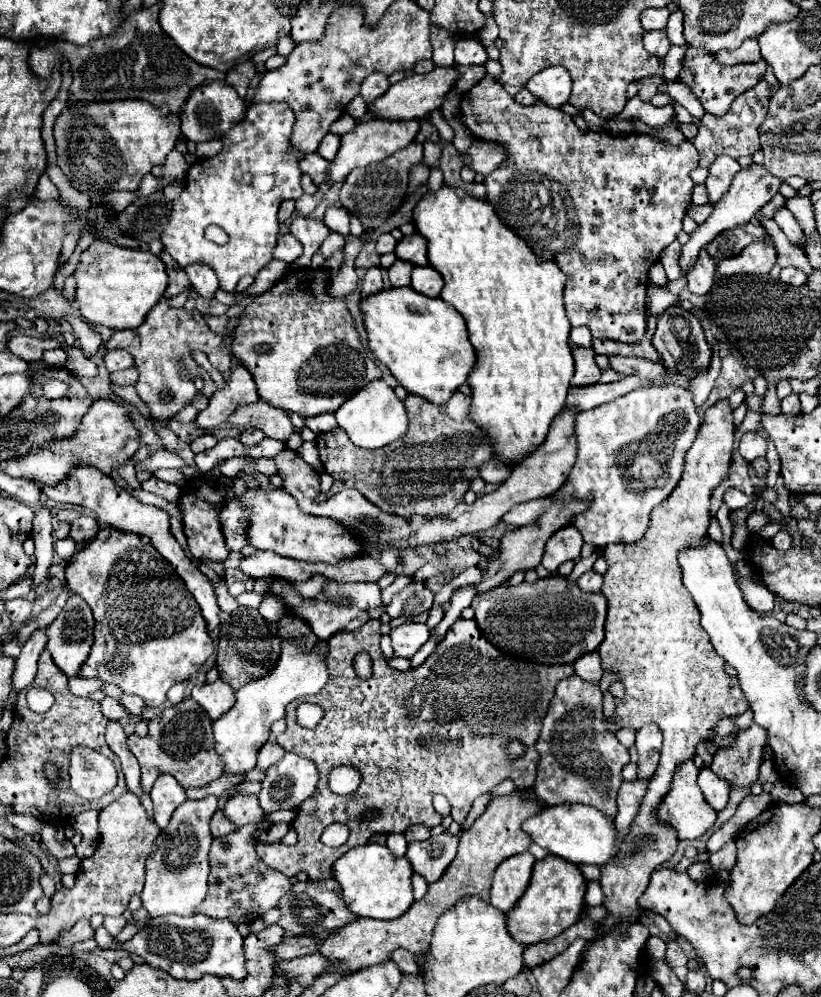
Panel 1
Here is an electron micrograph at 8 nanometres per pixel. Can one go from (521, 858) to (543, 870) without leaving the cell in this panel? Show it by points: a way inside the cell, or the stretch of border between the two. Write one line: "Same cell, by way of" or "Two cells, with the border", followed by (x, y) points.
Two cells, with the border (505, 914), (512, 907), (516, 906), (520, 897), (524, 894), (528, 883), (530, 883), (532, 871), (537, 860)

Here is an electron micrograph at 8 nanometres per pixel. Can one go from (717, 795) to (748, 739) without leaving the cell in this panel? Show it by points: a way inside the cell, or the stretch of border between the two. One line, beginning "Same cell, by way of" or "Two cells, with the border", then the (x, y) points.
Two cells, with the border (710, 768), (718, 777), (728, 779), (733, 786)

